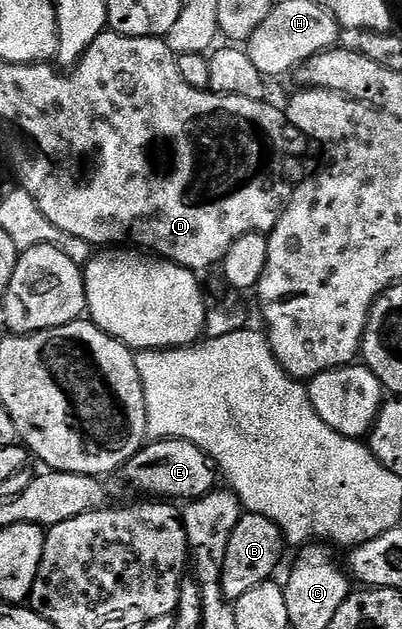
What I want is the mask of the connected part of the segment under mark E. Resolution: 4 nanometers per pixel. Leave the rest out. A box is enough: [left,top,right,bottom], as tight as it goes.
[120,438,220,500]

